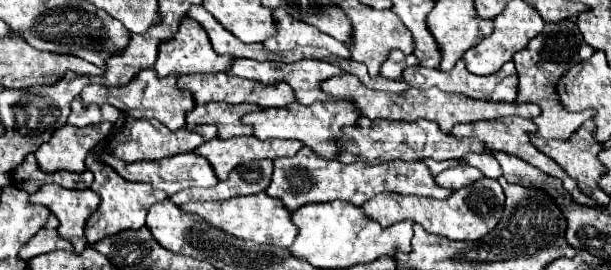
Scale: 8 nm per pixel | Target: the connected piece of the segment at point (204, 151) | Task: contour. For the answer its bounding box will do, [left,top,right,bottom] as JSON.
[195,137,301,181]

